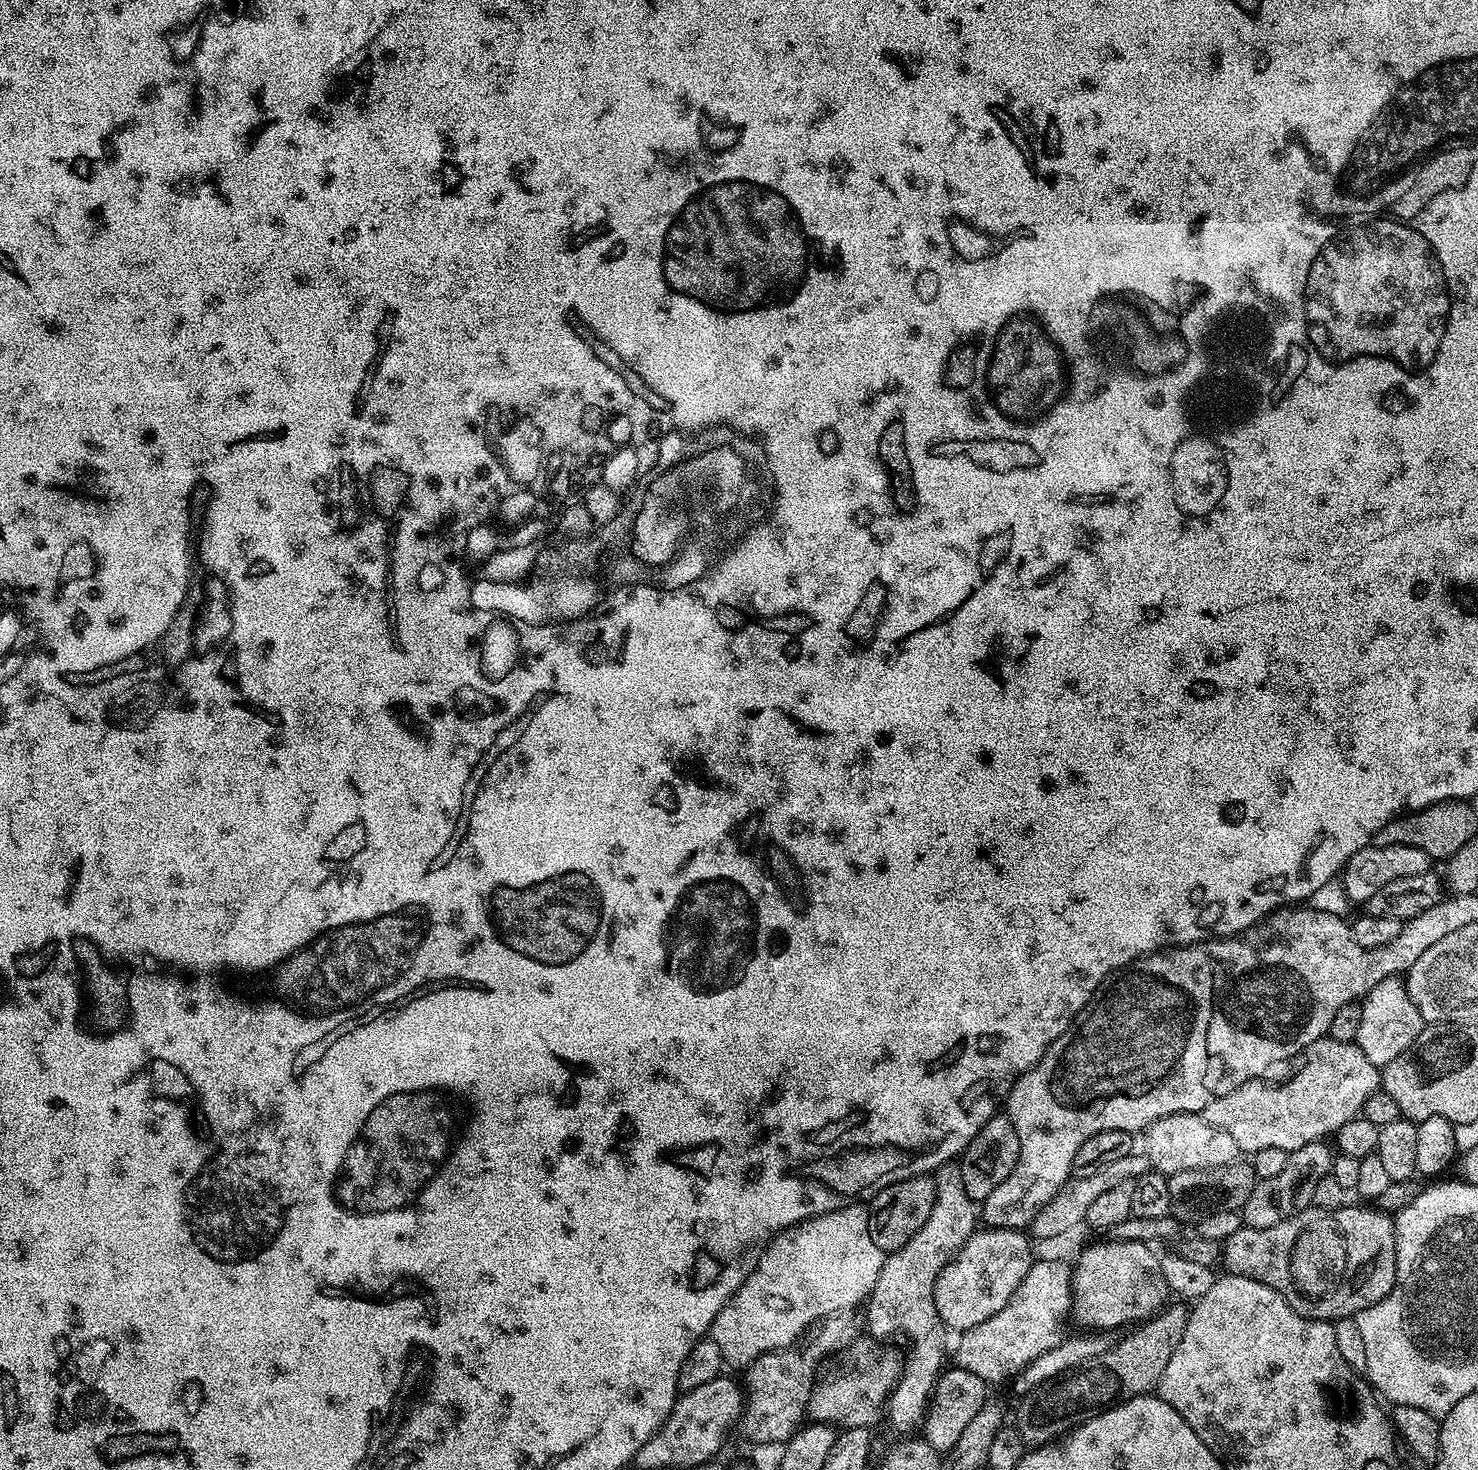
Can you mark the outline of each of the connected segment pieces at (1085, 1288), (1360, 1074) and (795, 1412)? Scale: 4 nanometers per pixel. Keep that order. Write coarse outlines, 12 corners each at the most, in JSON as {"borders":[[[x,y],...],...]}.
{"borders":[[[1089,1243],[1071,1319],[1112,1330],[1152,1319],[1170,1293],[1147,1243]],[[1316,1040],[1281,1084],[1204,1107],[1241,1153],[1296,1154],[1361,1115],[1381,1069]],[[850,1308],[762,1354],[742,1380],[746,1439],[780,1446],[805,1423],[818,1365],[861,1335]]]}

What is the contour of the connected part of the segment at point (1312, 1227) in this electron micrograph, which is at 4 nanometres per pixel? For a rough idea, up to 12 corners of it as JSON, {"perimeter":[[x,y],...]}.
{"perimeter":[[1309,1206],[1222,1241],[1233,1276],[1335,1322],[1396,1281],[1387,1211]]}

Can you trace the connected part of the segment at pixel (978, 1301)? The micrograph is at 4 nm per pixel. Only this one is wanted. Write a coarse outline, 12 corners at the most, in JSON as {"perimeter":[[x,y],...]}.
{"perimeter":[[1014,1228],[973,1232],[934,1282],[956,1334],[998,1314],[1034,1262]]}

